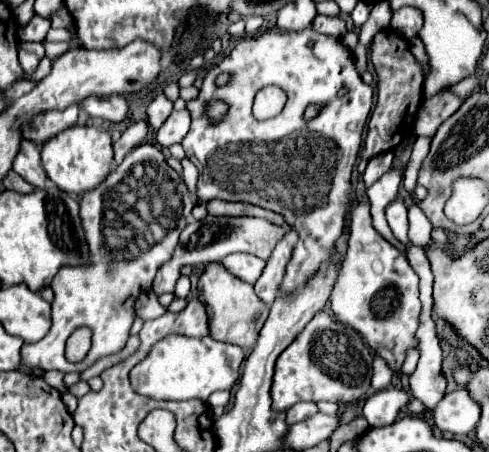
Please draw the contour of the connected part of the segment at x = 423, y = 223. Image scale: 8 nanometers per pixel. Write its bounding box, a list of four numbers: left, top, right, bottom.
[408,206,432,246]

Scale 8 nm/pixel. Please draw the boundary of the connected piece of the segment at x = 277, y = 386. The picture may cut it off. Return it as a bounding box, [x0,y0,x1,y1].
[272,310,372,412]

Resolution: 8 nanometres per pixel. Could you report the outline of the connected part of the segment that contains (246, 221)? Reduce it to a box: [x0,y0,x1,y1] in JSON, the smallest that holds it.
[154,216,280,294]

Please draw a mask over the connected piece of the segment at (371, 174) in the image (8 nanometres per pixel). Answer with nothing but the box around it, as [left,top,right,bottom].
[364,152,394,188]

